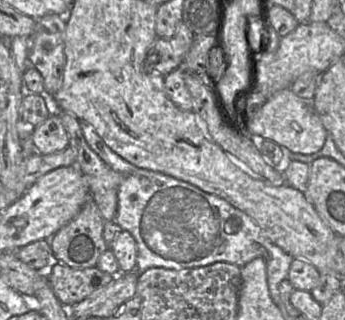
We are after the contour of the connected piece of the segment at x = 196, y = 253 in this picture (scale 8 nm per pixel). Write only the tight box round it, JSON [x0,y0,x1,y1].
[81,122,294,304]

